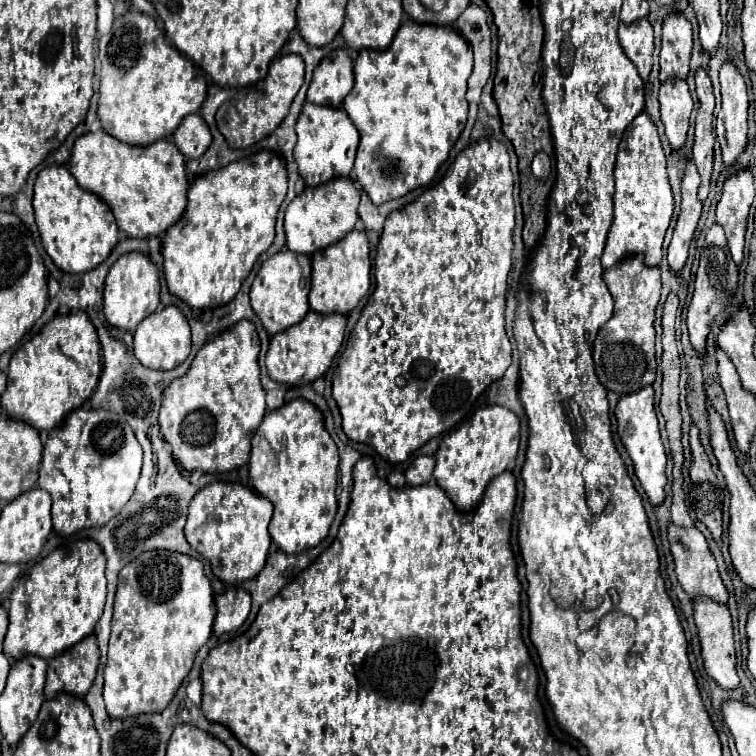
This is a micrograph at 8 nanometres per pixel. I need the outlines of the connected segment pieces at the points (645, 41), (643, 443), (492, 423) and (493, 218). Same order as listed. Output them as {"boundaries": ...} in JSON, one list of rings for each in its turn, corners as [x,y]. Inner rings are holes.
{"boundaries":[[[[644,18],[632,26],[620,24],[618,38],[620,38],[620,46],[622,46],[624,54],[636,66],[642,82],[646,82],[650,68],[652,68],[652,50],[654,50],[652,24],[648,22],[648,18]]],[[[646,386],[634,394],[620,398],[616,406],[616,418],[618,418],[618,434],[622,438],[622,444],[628,456],[634,462],[638,480],[646,490],[650,504],[660,506],[664,502],[664,486],[666,486],[666,452],[660,438],[660,430],[658,430],[656,410],[654,410],[654,388]]],[[[504,406],[480,408],[470,420],[448,432],[436,452],[434,478],[458,510],[472,510],[482,502],[488,482],[514,464],[520,444],[520,420]]],[[[494,138],[478,140],[470,146],[466,146],[456,156],[454,164],[448,168],[448,172],[444,174],[440,184],[426,190],[418,200],[406,204],[404,208],[394,210],[384,222],[384,230],[382,230],[382,236],[378,242],[378,252],[376,252],[376,262],[374,262],[376,264],[376,268],[374,268],[376,288],[374,288],[372,296],[368,298],[368,304],[364,306],[360,320],[352,328],[344,352],[338,358],[338,366],[336,366],[334,376],[332,376],[332,396],[340,408],[342,428],[346,432],[346,436],[352,442],[364,442],[364,444],[372,446],[384,460],[388,460],[392,464],[404,462],[414,450],[418,450],[430,438],[460,424],[472,412],[478,396],[486,390],[486,386],[490,386],[492,382],[502,378],[506,368],[510,366],[512,348],[510,348],[510,340],[508,340],[506,328],[504,328],[506,326],[504,308],[506,308],[506,276],[508,276],[510,266],[512,266],[512,248],[514,248],[512,232],[514,232],[514,224],[516,224],[512,184],[514,182],[512,182],[510,158],[508,158],[506,146]],[[398,376],[406,378],[404,386],[396,384]]]]}

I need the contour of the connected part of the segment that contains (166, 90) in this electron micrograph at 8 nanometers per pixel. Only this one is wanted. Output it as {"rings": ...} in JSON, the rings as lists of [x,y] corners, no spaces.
{"rings":[[[128,12],[128,14],[124,14],[122,18],[114,20],[110,32],[104,34],[104,36],[100,38],[100,42],[98,42],[98,58],[100,58],[100,98],[98,98],[98,118],[102,120],[102,128],[104,128],[110,136],[114,136],[114,138],[118,138],[118,140],[122,140],[122,142],[146,146],[146,144],[152,144],[152,142],[156,142],[156,140],[168,138],[168,136],[176,130],[176,126],[182,122],[182,118],[188,116],[188,114],[194,114],[194,112],[202,106],[202,102],[206,100],[206,88],[208,88],[208,84],[206,84],[204,72],[198,70],[198,68],[196,68],[184,54],[180,54],[172,44],[168,44],[166,38],[162,36],[162,30],[156,26],[154,18],[150,18],[150,16],[146,16],[146,14]]]}

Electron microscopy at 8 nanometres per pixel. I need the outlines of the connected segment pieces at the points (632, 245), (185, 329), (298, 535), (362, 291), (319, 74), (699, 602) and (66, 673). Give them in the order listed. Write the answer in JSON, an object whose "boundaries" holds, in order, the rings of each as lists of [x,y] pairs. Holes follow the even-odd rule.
{"boundaries":[[[[646,112],[634,118],[634,122],[626,128],[620,140],[614,178],[614,222],[602,254],[604,270],[616,266],[618,262],[634,254],[642,254],[646,266],[658,266],[662,260],[662,240],[674,210],[674,198],[668,184],[666,156],[660,146],[658,130]]],[[[160,306],[134,332],[134,356],[152,370],[172,370],[180,366],[190,354],[190,326],[176,306]]],[[[294,398],[282,408],[268,412],[254,432],[252,454],[254,456],[250,456],[250,468],[260,474],[270,474],[270,478],[250,478],[250,484],[260,496],[274,504],[274,516],[268,528],[272,540],[286,554],[298,554],[318,546],[326,538],[336,514],[340,462],[338,448],[324,426],[322,412],[304,398]],[[256,434],[264,438],[268,452],[256,452]],[[258,456],[270,460],[258,460]]],[[[352,230],[340,242],[312,254],[312,290],[310,308],[314,312],[348,314],[370,290],[370,250],[366,234]]],[[[340,48],[328,54],[320,66],[316,66],[308,88],[308,102],[340,108],[352,90],[352,84],[352,58],[348,54],[348,48]]],[[[696,598],[694,600],[694,620],[700,636],[702,646],[702,658],[706,674],[722,688],[722,690],[736,690],[740,686],[740,678],[736,672],[736,648],[734,648],[734,630],[732,630],[732,618],[728,606],[720,606],[708,598]]],[[[90,634],[60,656],[48,660],[48,676],[44,688],[46,698],[54,698],[58,692],[76,694],[82,698],[96,678],[96,668],[98,646],[96,636]]]]}

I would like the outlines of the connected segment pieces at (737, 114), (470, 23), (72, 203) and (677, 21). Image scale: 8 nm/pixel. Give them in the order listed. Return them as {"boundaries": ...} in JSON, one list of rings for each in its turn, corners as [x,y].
{"boundaries":[[[[730,62],[722,64],[720,86],[722,108],[716,120],[716,138],[722,150],[722,164],[732,168],[748,146],[748,90],[740,72]]],[[[470,4],[464,14],[454,22],[454,28],[470,42],[474,50],[474,72],[468,88],[484,88],[490,78],[490,26],[480,6]]],[[[52,164],[38,172],[34,184],[34,214],[46,254],[62,272],[88,272],[108,258],[118,242],[118,226],[100,196],[78,186],[66,166]]],[[[682,14],[664,18],[662,48],[660,48],[660,82],[668,78],[688,78],[688,64],[692,52],[692,24]]]]}

